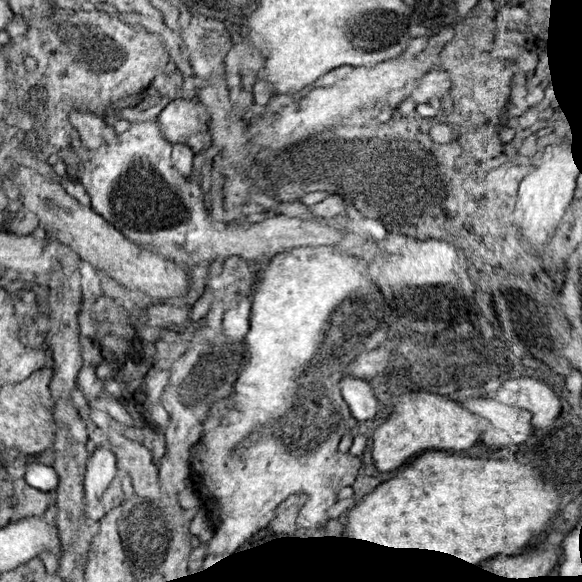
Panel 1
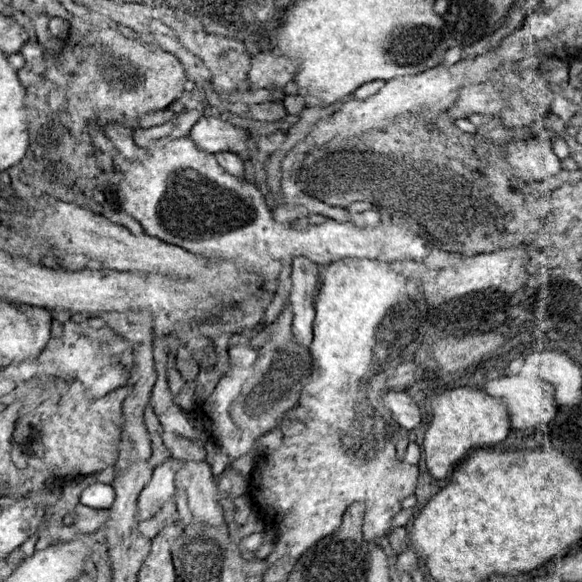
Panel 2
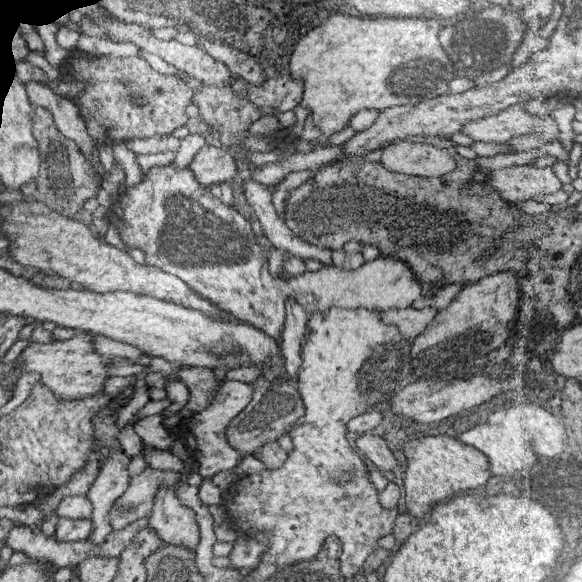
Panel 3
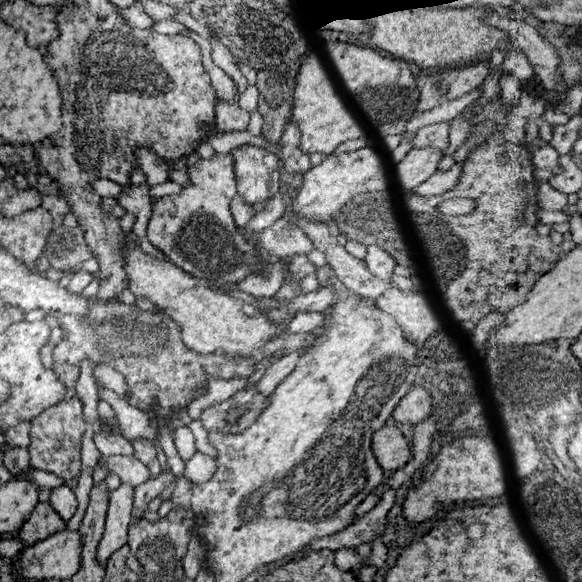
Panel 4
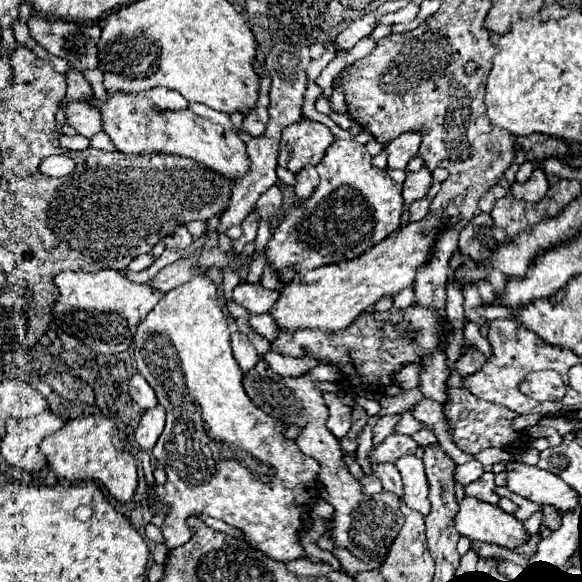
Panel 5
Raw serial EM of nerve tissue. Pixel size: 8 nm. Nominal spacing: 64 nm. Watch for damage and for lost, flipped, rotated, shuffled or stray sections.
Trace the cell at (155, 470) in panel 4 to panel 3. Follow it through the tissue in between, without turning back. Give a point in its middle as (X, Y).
(153, 433)

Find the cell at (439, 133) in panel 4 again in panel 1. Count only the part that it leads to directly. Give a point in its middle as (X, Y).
(435, 45)

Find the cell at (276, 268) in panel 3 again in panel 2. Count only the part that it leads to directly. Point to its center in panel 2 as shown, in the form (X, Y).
(284, 213)

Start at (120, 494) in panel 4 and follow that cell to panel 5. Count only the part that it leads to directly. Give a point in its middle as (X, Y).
(415, 486)

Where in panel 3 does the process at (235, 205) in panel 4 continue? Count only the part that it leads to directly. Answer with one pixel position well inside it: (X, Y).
(224, 192)

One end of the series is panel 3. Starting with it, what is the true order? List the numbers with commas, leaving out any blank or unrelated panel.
3, 2, 1, 5, 4

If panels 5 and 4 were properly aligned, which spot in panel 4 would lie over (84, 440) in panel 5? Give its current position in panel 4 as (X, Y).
(474, 460)

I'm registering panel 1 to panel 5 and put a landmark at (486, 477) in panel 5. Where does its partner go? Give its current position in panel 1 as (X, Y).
(22, 485)

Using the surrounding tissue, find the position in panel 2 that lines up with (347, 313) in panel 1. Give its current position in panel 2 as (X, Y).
(388, 329)

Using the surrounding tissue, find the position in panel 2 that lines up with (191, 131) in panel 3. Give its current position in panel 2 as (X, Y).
(187, 104)

